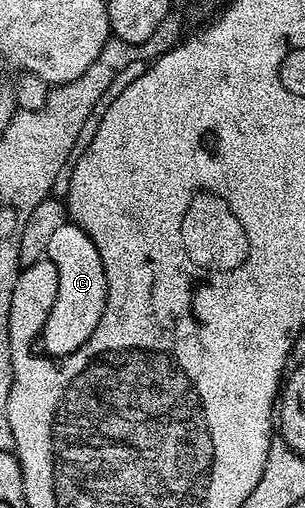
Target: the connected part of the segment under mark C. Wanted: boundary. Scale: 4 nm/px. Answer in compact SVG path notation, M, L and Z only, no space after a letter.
M65 222L54 232L45 254L46 260L56 267L59 287L56 288L56 301L52 304L39 339L41 347L44 347L42 350L48 356L60 359L73 354L94 334L106 310L109 284L98 248L91 242L90 236L73 222Z

